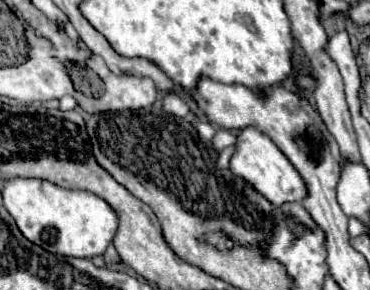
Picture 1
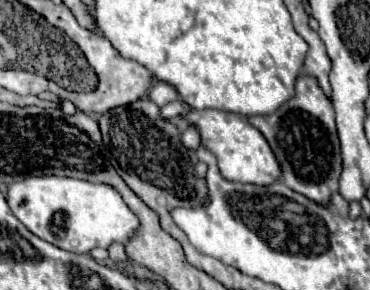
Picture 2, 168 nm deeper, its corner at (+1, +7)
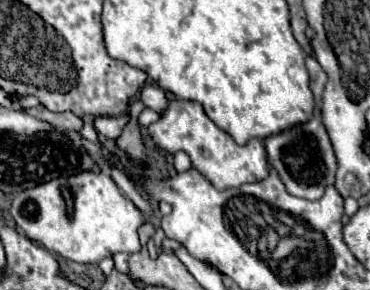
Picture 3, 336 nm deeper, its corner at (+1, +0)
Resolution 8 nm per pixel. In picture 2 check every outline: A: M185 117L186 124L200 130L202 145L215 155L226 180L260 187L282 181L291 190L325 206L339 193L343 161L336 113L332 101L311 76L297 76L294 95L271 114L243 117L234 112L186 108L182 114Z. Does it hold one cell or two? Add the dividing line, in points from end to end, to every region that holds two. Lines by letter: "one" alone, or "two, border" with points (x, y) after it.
A: two, border (247, 117), (247, 120), (261, 133), (273, 151), (280, 167), (281, 180)

